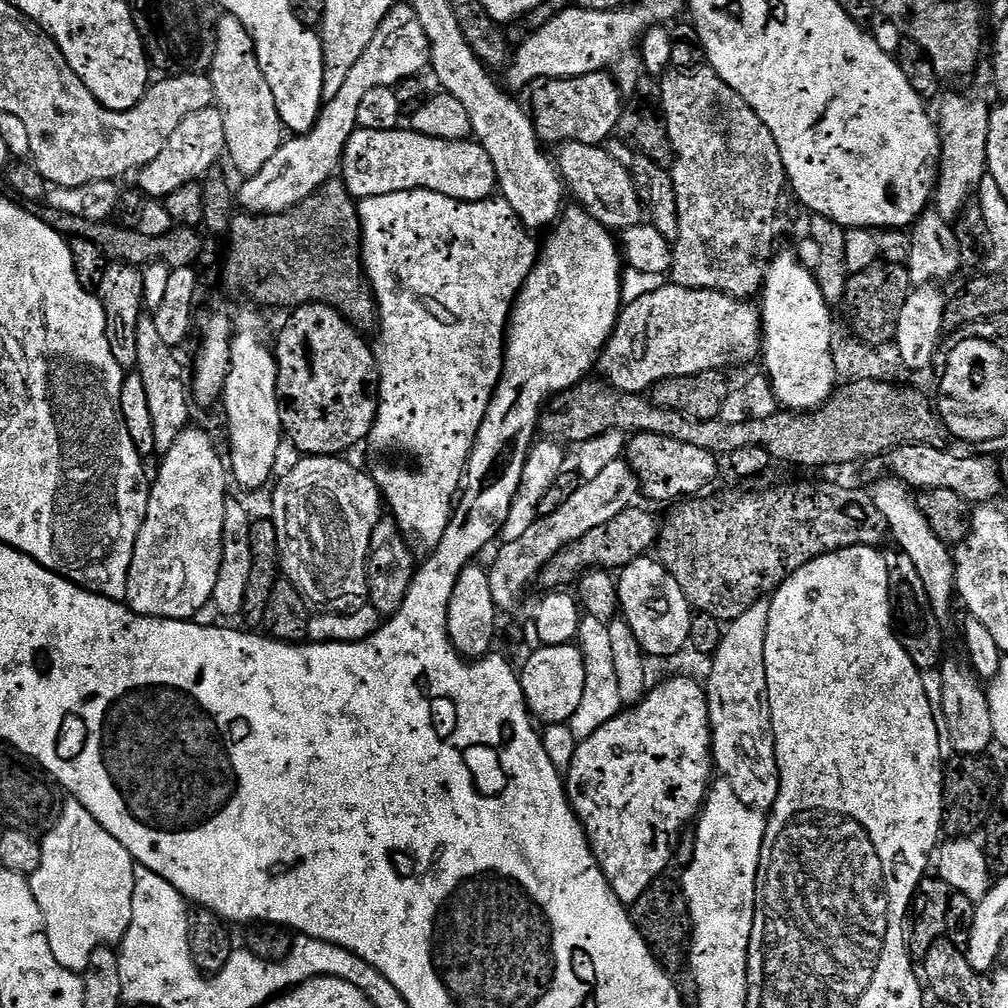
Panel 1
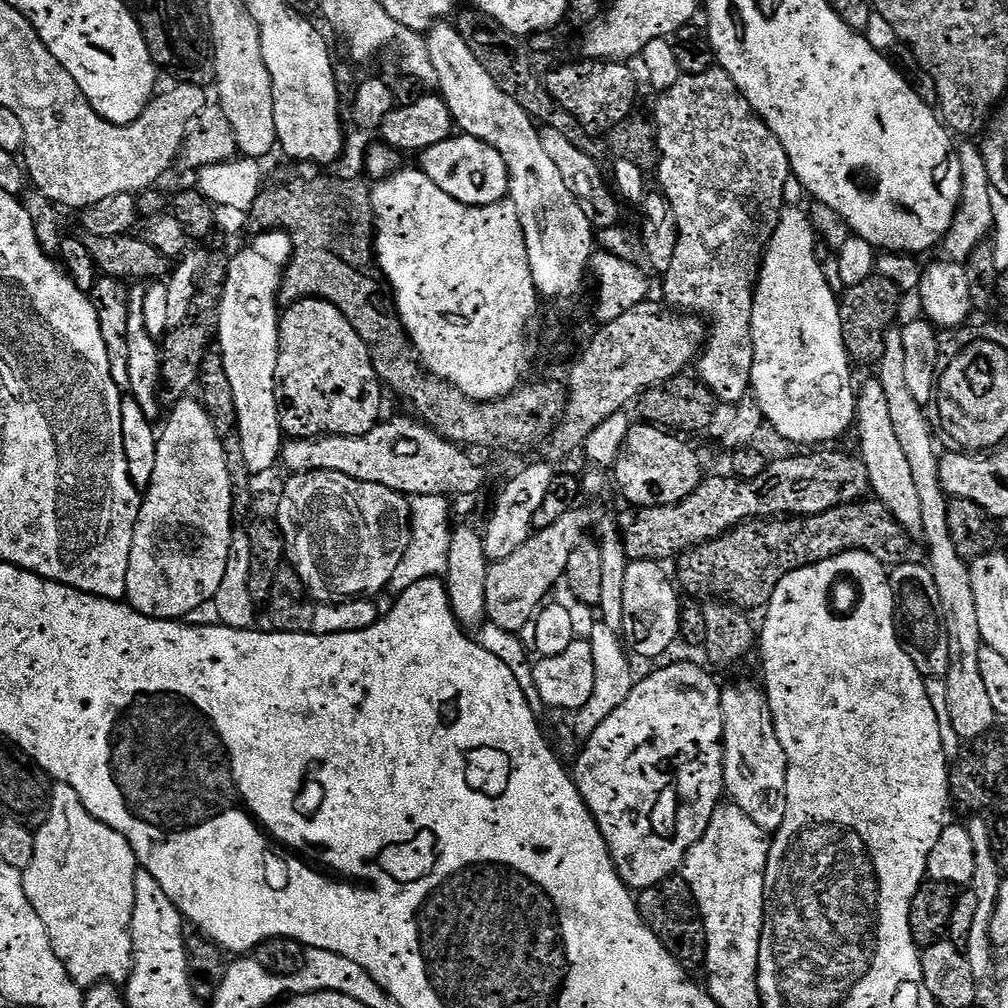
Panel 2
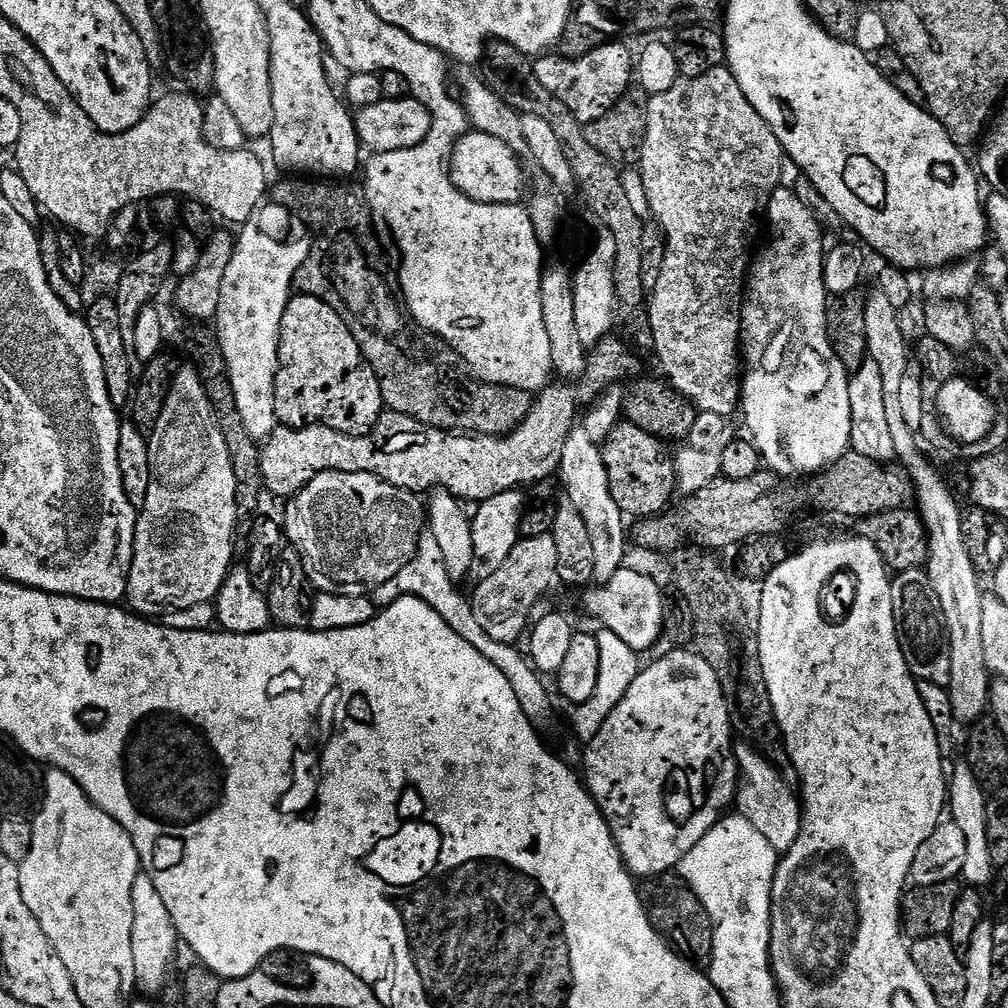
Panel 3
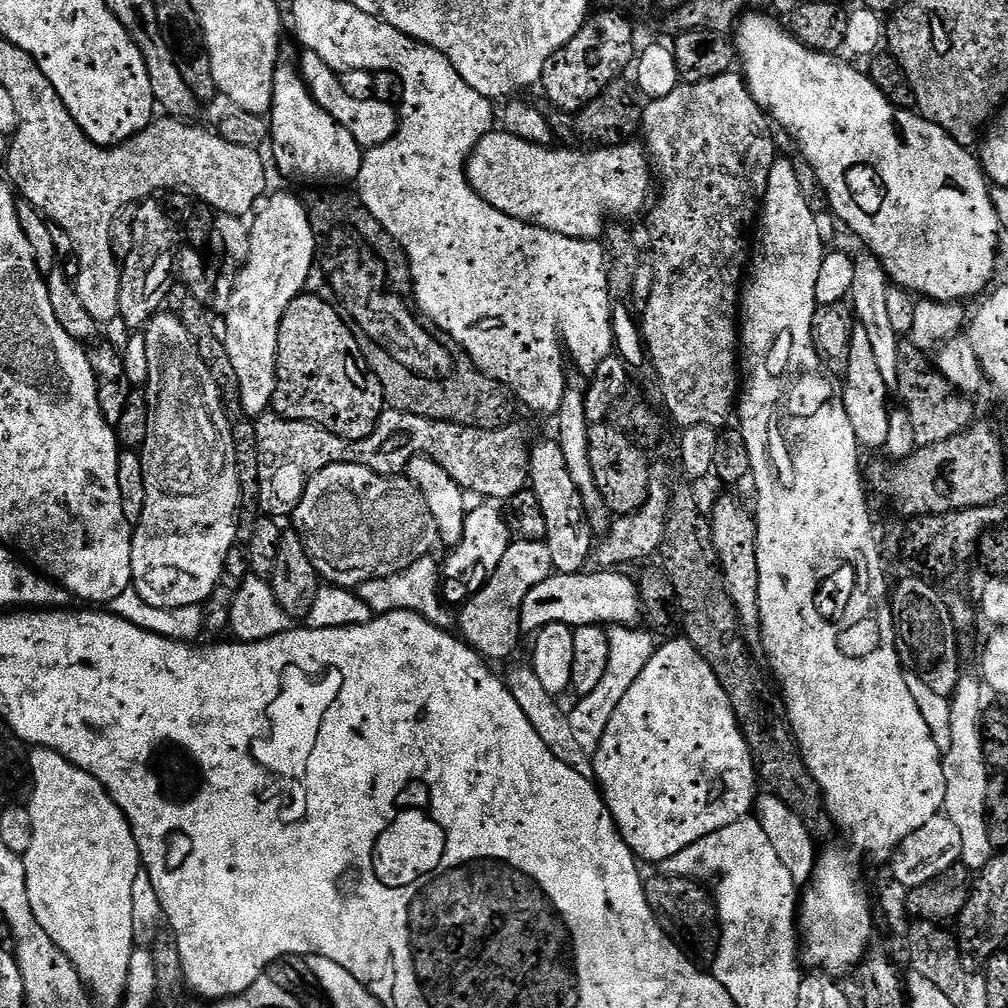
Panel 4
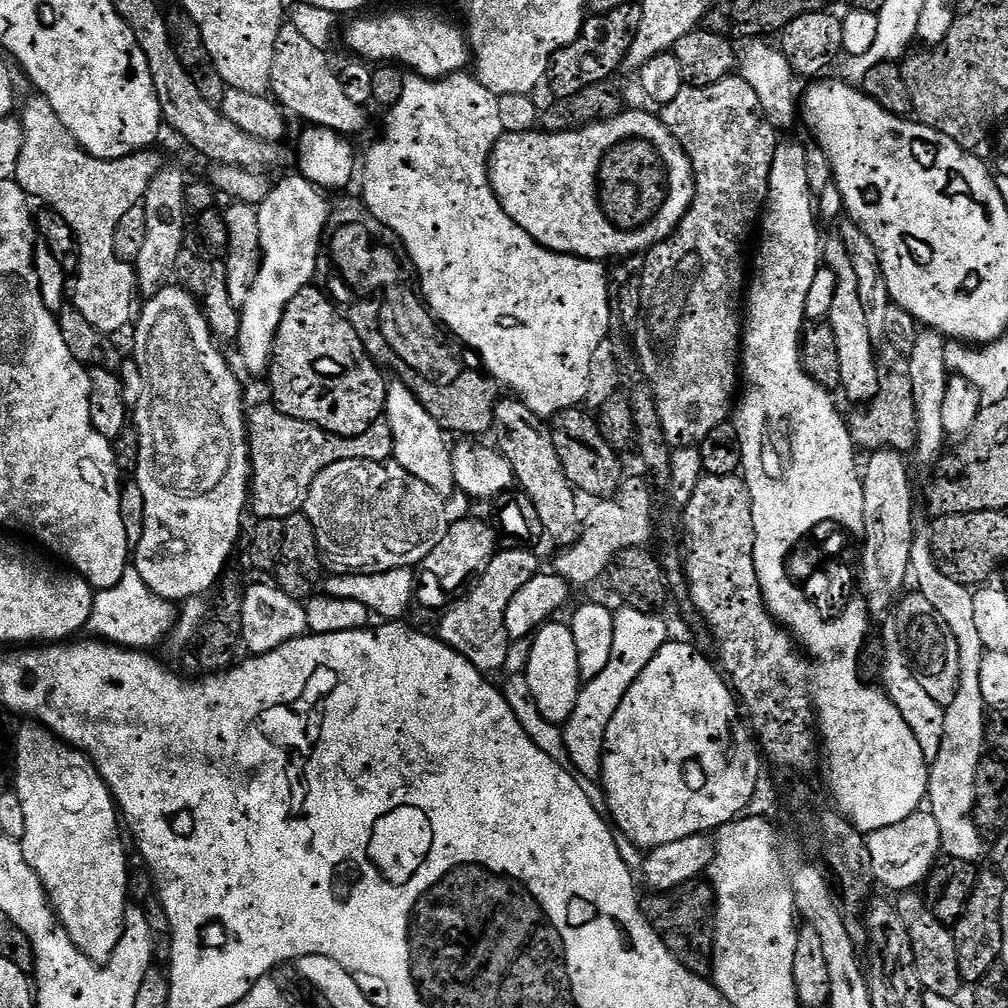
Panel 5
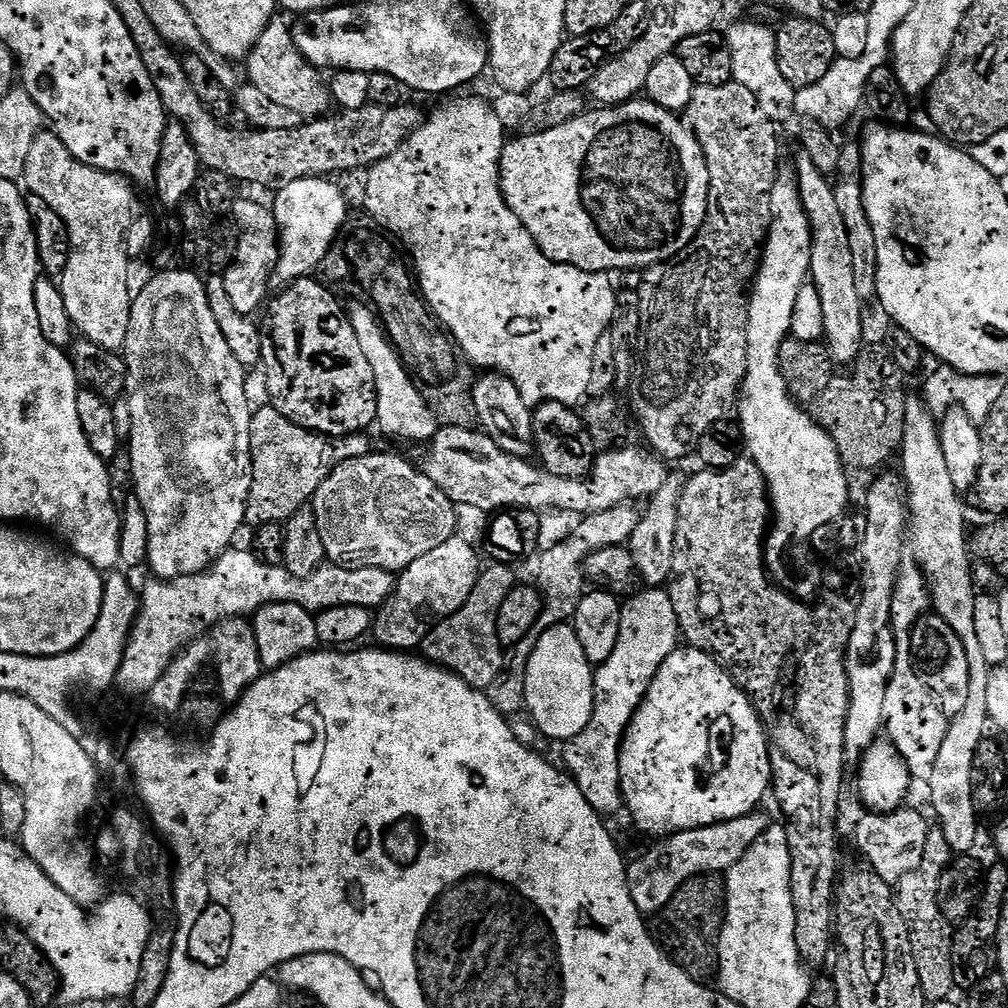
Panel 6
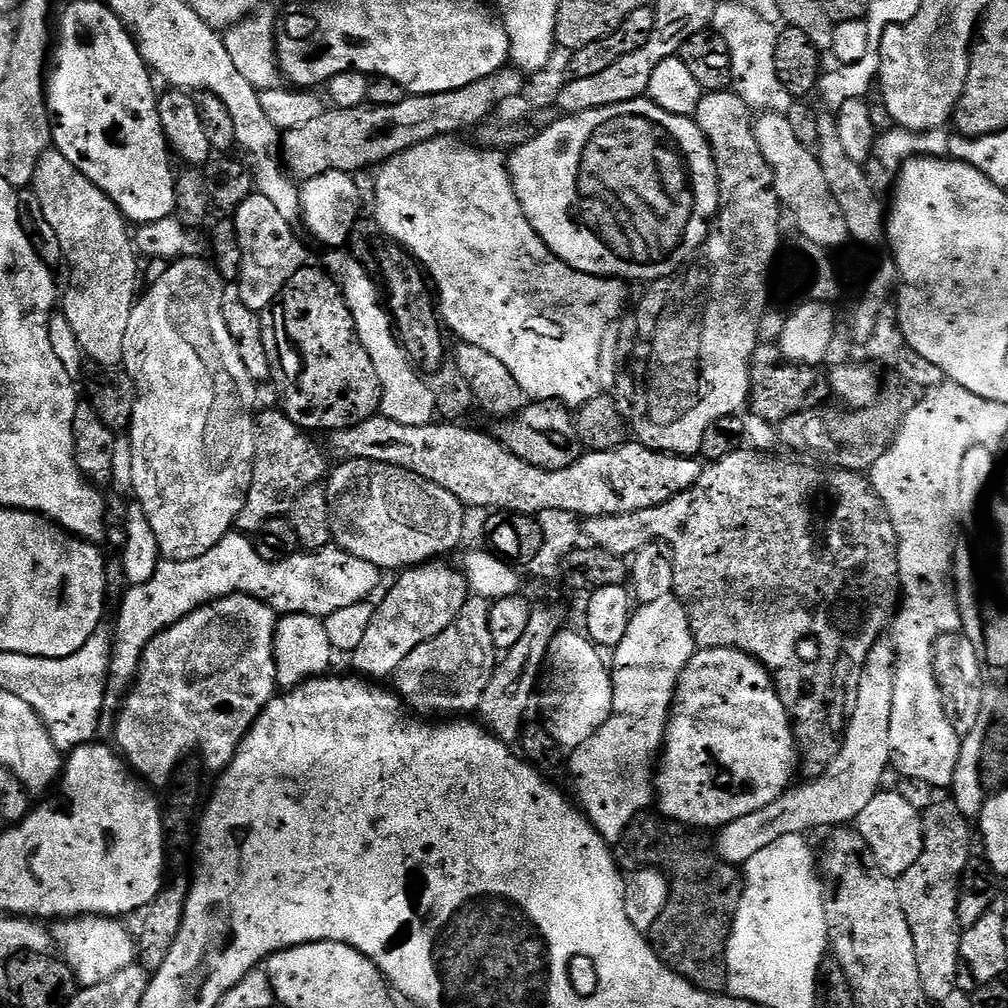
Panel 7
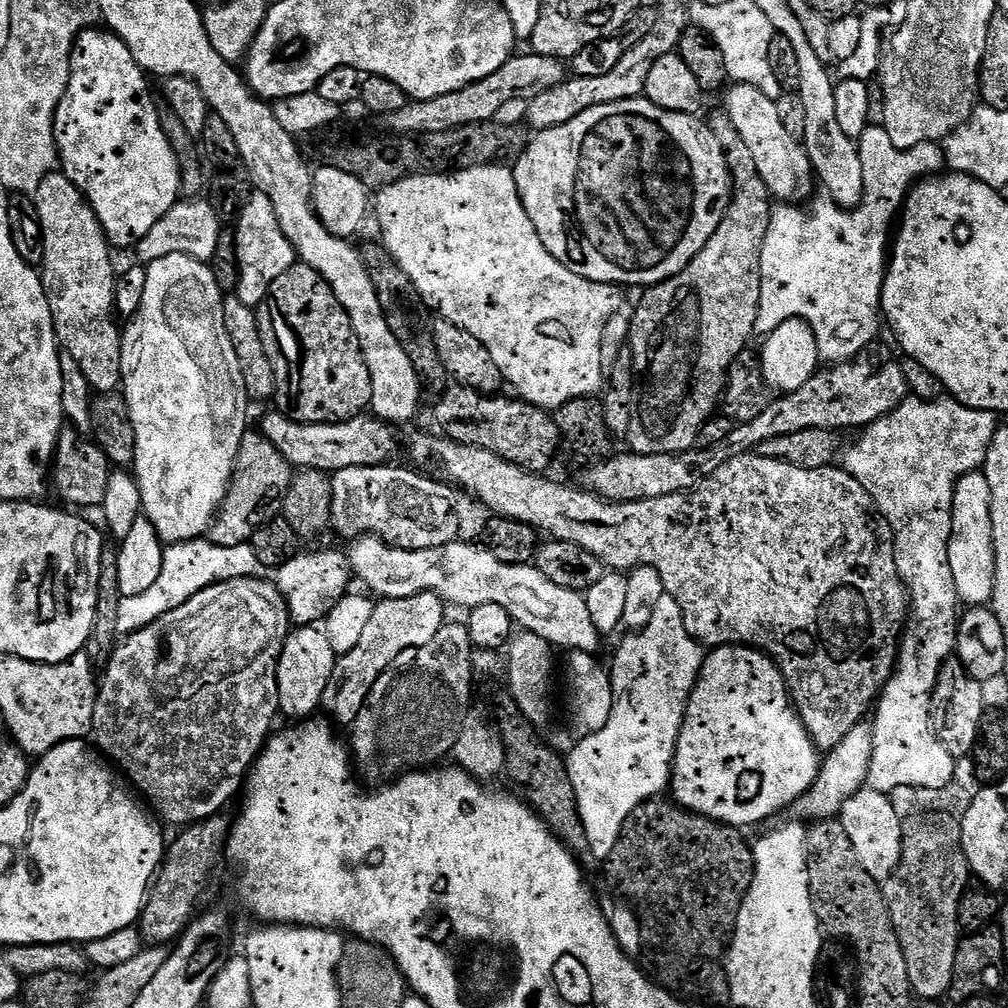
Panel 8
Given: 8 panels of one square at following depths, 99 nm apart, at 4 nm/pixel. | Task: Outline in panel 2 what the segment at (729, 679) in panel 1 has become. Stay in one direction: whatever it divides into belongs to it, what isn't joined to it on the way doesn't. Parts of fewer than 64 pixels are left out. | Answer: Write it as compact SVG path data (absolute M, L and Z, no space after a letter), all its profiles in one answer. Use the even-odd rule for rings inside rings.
M744 680L741 684L725 687L720 693L722 722L724 723L724 790L727 799L736 804L765 834L774 834L786 818L786 754L782 742L778 742L772 711L768 705L768 694L759 683Z

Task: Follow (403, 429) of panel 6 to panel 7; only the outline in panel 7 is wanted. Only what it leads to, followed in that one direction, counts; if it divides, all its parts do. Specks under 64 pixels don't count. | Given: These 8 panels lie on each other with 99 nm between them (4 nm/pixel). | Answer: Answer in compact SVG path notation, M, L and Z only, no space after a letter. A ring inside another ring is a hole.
M332 250L327 253L323 267L329 276L340 285L344 301L354 318L354 326L362 346L366 346L366 354L370 354L370 362L374 362L374 370L380 379L380 412L394 422L402 422L402 426L422 426L433 423L436 403L434 394L426 386L419 371L414 367L404 347L396 339L392 326L392 317L377 288L375 280L368 275L368 269L348 250Z

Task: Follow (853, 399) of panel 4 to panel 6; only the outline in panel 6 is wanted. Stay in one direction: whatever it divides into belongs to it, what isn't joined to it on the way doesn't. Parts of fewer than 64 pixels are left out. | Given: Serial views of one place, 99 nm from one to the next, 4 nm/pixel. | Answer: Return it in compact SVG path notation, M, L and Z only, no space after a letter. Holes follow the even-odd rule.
M803 154L797 155L794 179L802 206L806 210L806 218L812 227L812 271L810 282L818 290L818 298L822 298L822 318L824 319L824 335L828 352L837 365L855 365L856 359L864 351L863 328L865 301L860 299L854 283L854 261L850 255L850 237L846 234L846 222L842 222L842 214L838 211L838 202L834 198L834 184L827 176L823 176Z

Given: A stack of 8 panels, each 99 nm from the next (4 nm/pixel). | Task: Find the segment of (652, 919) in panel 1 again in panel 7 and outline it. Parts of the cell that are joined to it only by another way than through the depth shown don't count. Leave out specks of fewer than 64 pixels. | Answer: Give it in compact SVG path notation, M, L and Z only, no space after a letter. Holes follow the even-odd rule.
M711 851L704 856L687 856L671 865L668 901L650 931L652 949L663 964L676 972L683 980L689 980L704 992L725 991L728 983L728 935L732 933L732 917L736 914L736 904L740 901L742 876L733 865L727 864Z

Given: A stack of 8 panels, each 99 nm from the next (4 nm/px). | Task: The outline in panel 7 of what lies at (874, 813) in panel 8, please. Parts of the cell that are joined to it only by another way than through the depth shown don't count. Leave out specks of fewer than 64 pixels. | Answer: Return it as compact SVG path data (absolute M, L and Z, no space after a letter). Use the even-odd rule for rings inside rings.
M881 790L876 793L873 800L867 803L866 808L854 821L854 832L859 843L866 849L871 867L881 877L895 878L906 874L906 870L910 870L910 866L914 866L914 862L918 860L921 835L917 817L915 815L912 817L911 806L892 792Z

